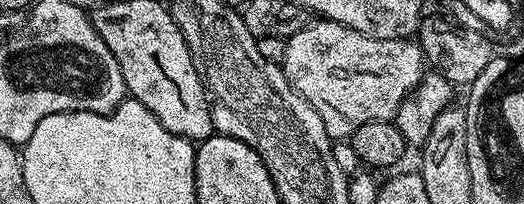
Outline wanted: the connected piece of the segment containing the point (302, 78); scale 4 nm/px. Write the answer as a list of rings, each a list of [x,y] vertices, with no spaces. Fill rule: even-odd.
[[[325,18],[315,19],[285,42],[282,73],[322,115],[331,141],[349,138],[356,126],[369,120],[393,120],[406,93],[421,82],[428,68],[423,45],[413,39],[373,40]]]

